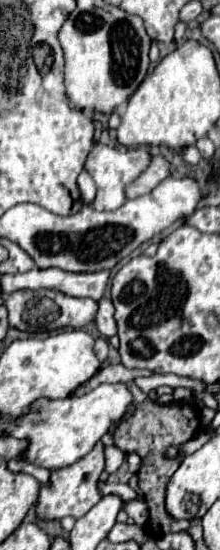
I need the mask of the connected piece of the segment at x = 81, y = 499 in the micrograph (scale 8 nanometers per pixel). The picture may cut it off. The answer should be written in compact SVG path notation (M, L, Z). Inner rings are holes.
M99 441L89 451L89 455L85 455L75 465L65 467L65 469L57 469L57 471L51 471L49 483L47 485L41 485L41 489L39 489L39 497L37 497L37 503L35 503L37 519L53 521L53 519L63 519L67 515L71 515L71 517L85 515L103 497L101 491L99 491L99 487L97 487L99 475L101 475L103 469L105 469L105 451L103 451L103 443Z

